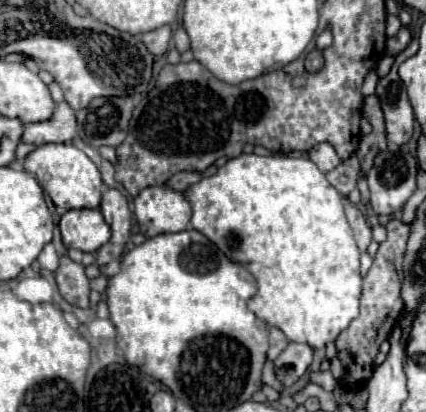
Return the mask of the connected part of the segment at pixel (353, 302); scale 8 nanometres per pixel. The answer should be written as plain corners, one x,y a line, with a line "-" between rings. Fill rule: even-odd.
307,153
299,157
278,157
278,156
256,156
256,154
240,154
238,158
228,160
222,168
218,168
218,172
214,176
202,178
198,184
190,186
186,190
186,198
192,206
192,228
202,232
204,236
208,236
230,260
240,262
242,266
248,268
248,272
252,272
252,276
258,282
258,292
250,298
248,308
266,324
280,328
286,338
290,342
300,342
300,344
308,344
310,348
318,350
324,348
328,342
334,342
346,328
348,324
358,316
358,308
360,308
360,296
362,296
362,286
364,286
364,278
360,274
360,250
354,242
352,236
352,228
346,220
344,208
342,208
342,200
340,194
336,192
334,186
328,184
324,172
320,172
320,168
310,160

